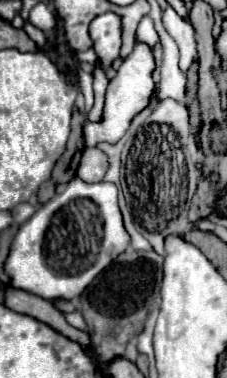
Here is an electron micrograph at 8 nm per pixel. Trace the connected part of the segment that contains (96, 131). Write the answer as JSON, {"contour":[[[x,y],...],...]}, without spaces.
{"contour":[[[137,44],[133,52],[123,60],[119,70],[109,82],[107,96],[105,96],[105,108],[103,108],[103,120],[101,122],[87,122],[85,124],[85,146],[97,146],[99,142],[117,142],[129,128],[129,122],[137,112],[141,112],[147,106],[147,100],[153,92],[153,80],[151,72],[155,68],[153,52],[147,44]]]}

